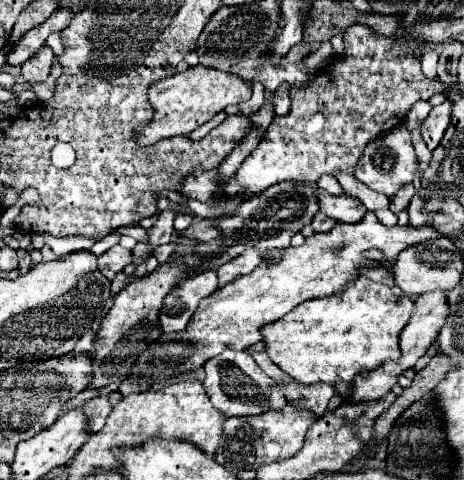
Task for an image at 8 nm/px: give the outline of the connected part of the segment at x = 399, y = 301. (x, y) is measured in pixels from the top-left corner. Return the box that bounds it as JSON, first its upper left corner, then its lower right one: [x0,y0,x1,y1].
[262,277,414,385]

